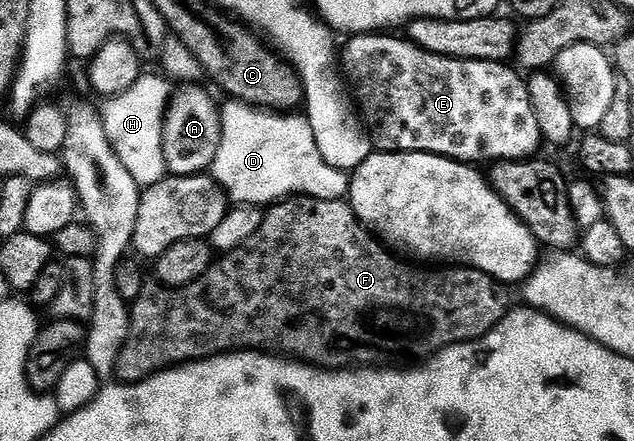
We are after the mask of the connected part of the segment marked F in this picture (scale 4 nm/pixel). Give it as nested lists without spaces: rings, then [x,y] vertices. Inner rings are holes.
[[[299,195],[290,197],[274,202],[270,211],[266,210],[261,216],[261,224],[259,229],[255,229],[255,233],[251,233],[251,237],[243,245],[239,245],[233,251],[222,254],[220,258],[214,262],[213,266],[209,267],[203,274],[196,279],[186,284],[185,287],[168,287],[166,285],[149,285],[142,291],[141,296],[137,298],[131,305],[130,313],[127,315],[127,334],[124,336],[121,344],[121,352],[117,355],[115,364],[115,375],[120,382],[123,383],[140,383],[142,379],[149,378],[150,375],[156,375],[158,371],[164,371],[171,367],[176,367],[186,361],[196,361],[198,359],[210,359],[213,355],[224,355],[231,351],[244,351],[246,349],[251,351],[264,351],[266,353],[280,353],[285,357],[296,357],[304,362],[312,363],[314,365],[324,365],[330,369],[345,369],[350,365],[397,365],[400,364],[400,359],[413,359],[409,361],[424,361],[434,353],[443,350],[445,347],[450,347],[456,343],[466,343],[472,339],[483,337],[488,331],[494,327],[507,313],[507,306],[505,307],[505,291],[506,288],[498,283],[496,279],[491,278],[487,273],[477,271],[474,267],[466,267],[464,265],[449,265],[444,269],[437,269],[441,271],[424,271],[424,266],[414,265],[412,262],[406,261],[404,258],[398,257],[394,252],[390,251],[388,247],[382,245],[370,233],[365,226],[363,226],[357,219],[357,215],[353,211],[352,205],[345,199],[312,199],[309,195]]]

